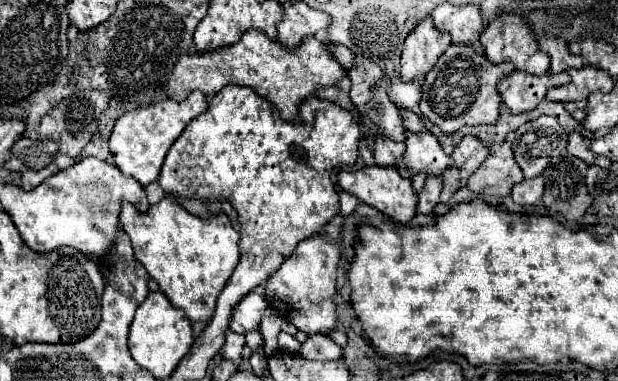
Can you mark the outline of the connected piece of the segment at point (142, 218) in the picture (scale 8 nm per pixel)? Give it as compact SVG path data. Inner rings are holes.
M165 196L161 202L149 206L147 212L139 212L127 200L121 200L121 214L119 214L121 228L129 234L135 250L135 258L145 266L149 276L159 284L161 292L169 298L175 308L181 308L191 322L207 322L213 316L217 298L225 288L229 276L233 274L239 262L239 234L233 226L221 224L219 218L199 218L189 214L181 204L175 202L173 196Z

